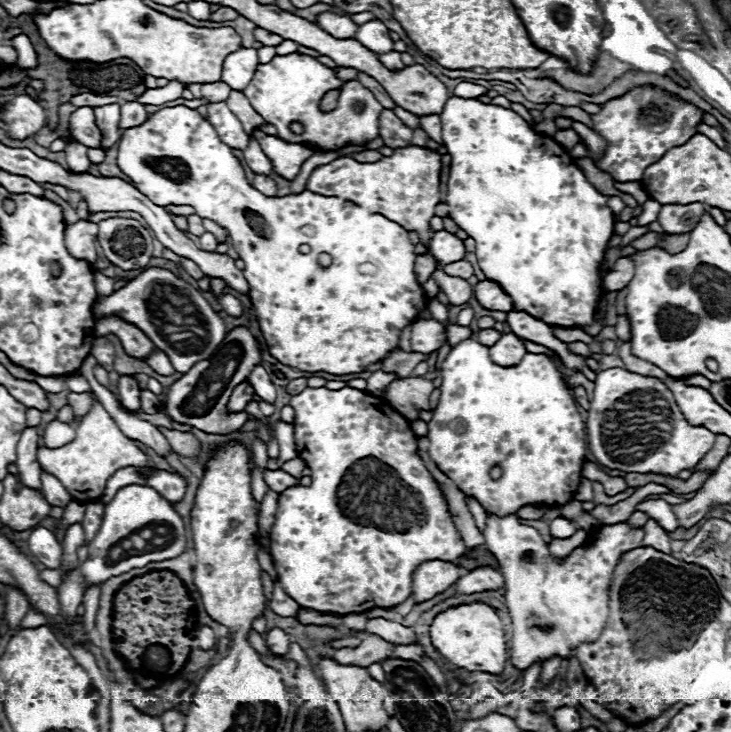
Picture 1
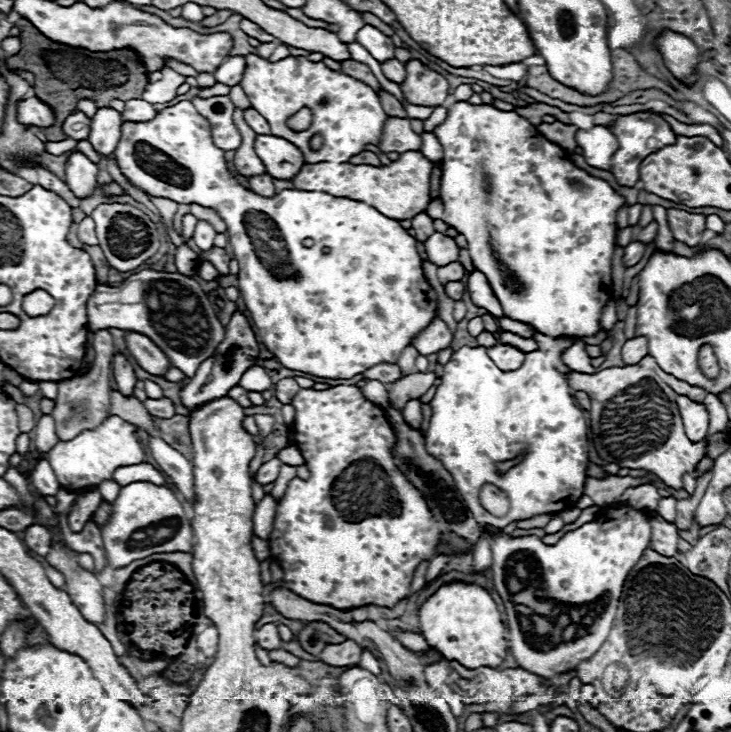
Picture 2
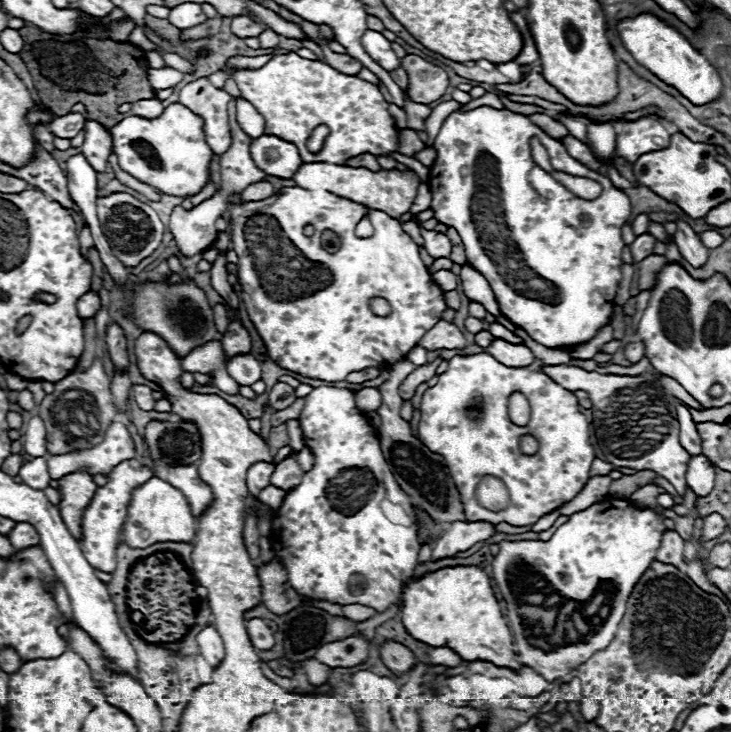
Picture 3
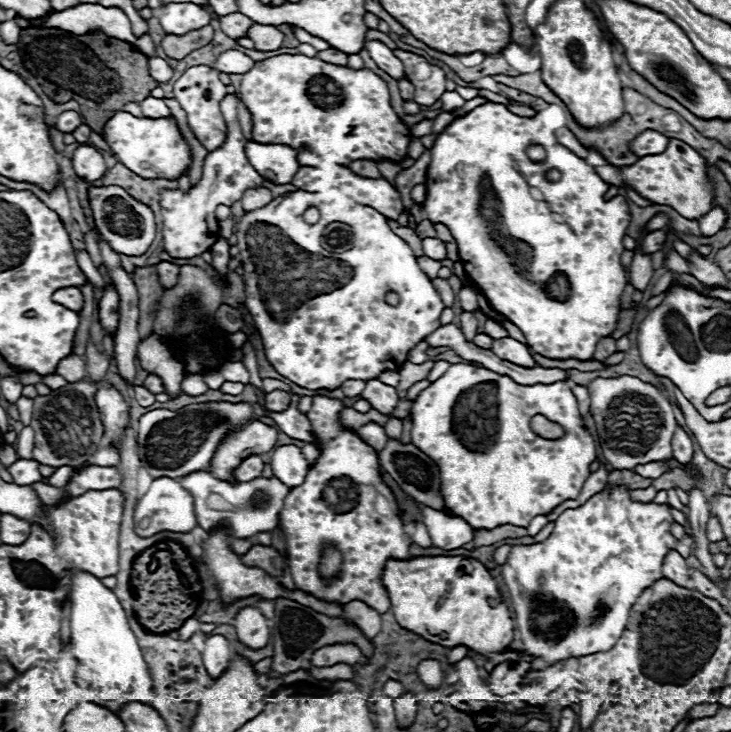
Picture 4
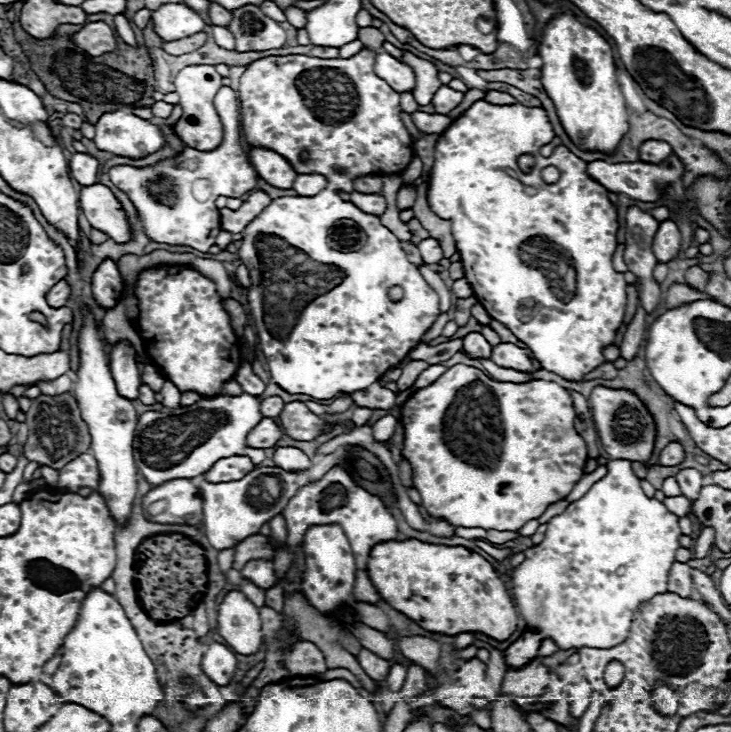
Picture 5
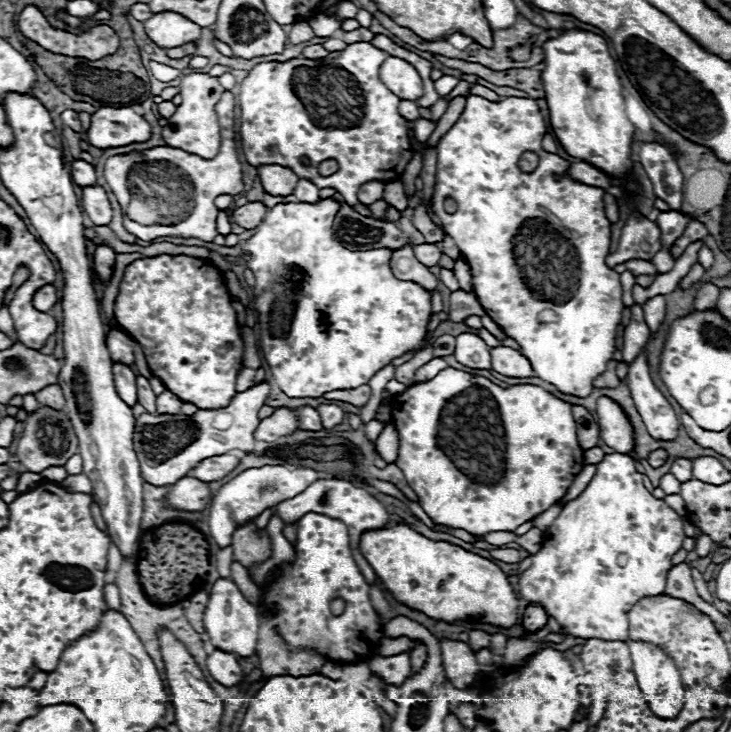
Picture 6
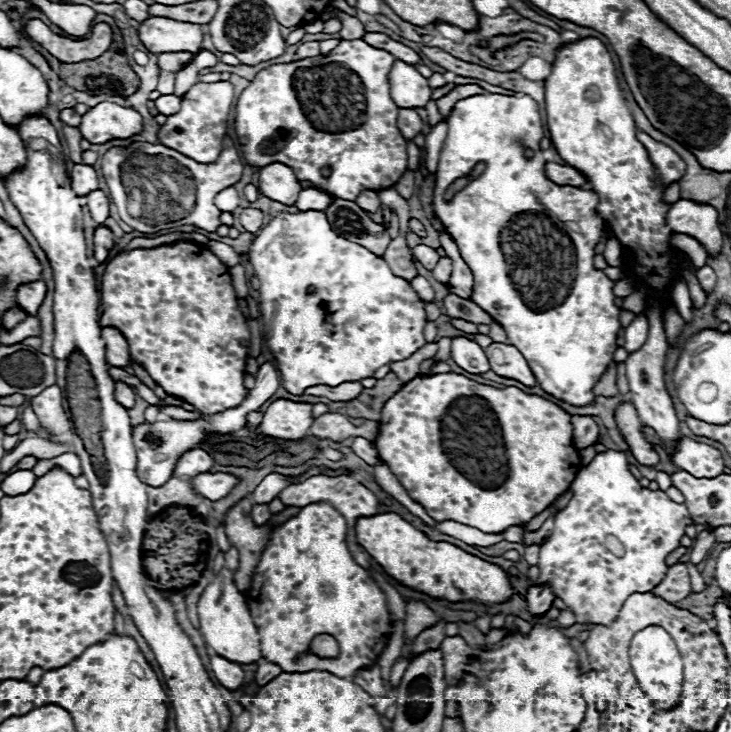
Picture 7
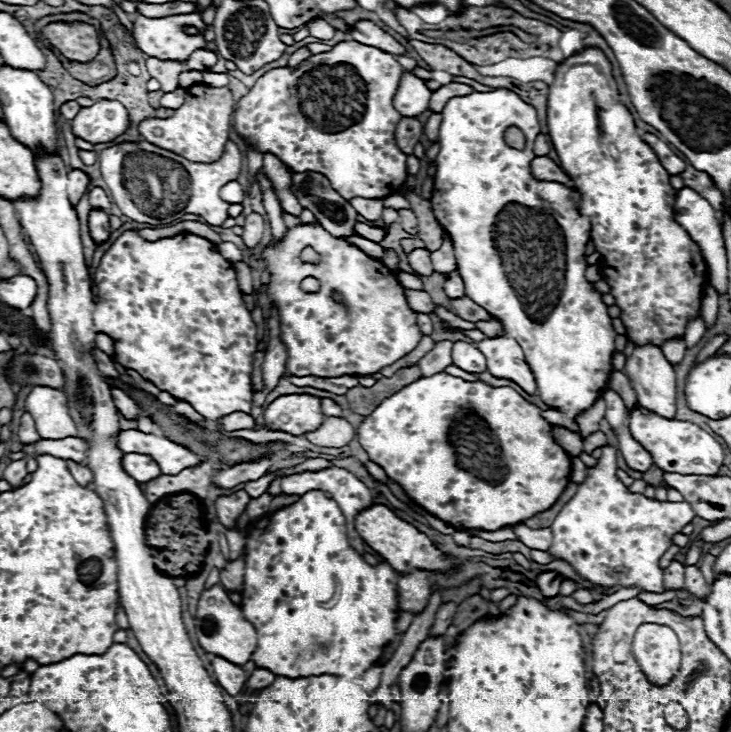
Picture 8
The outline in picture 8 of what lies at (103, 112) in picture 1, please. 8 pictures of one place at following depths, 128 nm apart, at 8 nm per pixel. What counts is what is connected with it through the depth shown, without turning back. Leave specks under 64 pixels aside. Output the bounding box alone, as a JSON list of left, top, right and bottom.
[68,170,90,206]

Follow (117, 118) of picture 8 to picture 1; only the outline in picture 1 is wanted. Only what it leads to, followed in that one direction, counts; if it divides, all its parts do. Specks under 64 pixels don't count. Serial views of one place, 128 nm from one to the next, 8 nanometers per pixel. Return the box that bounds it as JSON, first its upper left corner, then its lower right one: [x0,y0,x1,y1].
[118,106,426,374]

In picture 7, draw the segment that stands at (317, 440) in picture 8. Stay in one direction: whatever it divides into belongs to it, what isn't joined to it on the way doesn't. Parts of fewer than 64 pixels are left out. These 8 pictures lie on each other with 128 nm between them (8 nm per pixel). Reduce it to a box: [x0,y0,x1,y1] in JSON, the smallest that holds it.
[312,412,374,440]

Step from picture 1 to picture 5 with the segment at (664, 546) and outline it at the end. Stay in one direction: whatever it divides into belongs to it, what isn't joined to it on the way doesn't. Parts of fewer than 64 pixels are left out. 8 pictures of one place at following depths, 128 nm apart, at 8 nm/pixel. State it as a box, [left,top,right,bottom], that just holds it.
[668,562,700,598]

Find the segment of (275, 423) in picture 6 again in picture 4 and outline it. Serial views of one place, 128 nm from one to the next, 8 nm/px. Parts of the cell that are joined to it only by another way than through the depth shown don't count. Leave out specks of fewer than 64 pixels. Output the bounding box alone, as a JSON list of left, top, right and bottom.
[208,422,278,484]

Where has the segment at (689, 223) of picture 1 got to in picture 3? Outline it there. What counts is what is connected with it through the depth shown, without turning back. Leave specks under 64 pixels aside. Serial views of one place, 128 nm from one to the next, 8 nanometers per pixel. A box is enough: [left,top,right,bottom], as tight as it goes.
[674,218,708,266]

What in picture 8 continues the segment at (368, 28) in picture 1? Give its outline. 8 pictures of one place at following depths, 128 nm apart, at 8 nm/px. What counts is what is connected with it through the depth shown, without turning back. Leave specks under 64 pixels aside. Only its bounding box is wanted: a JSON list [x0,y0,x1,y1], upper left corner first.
[394,72,430,116]

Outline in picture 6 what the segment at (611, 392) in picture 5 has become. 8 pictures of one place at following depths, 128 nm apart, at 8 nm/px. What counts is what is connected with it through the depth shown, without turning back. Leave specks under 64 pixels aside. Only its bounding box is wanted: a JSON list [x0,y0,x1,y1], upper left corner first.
[594,396,634,454]

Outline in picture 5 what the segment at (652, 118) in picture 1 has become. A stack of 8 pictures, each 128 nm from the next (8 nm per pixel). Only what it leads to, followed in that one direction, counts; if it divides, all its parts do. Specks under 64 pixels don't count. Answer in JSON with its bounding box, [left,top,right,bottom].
[640,140,672,162]

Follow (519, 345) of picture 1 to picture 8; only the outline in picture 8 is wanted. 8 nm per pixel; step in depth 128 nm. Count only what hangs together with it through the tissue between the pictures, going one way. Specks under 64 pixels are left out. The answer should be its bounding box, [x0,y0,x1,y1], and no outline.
[476,336,536,394]

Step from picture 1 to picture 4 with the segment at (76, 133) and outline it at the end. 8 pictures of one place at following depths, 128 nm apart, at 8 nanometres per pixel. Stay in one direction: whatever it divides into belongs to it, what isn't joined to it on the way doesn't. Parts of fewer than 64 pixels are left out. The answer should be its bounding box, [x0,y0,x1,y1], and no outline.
[54,110,84,132]

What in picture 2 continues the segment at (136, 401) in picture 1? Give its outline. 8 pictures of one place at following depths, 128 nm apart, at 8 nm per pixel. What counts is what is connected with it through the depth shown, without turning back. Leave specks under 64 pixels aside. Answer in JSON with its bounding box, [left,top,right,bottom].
[114,354,136,396]

